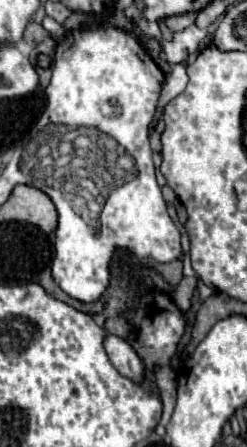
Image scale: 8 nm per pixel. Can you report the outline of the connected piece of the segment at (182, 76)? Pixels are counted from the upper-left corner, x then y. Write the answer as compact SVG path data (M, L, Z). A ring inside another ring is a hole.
M180 63L178 65L172 65L172 71L164 83L164 89L162 89L162 95L160 95L160 101L158 101L158 111L156 115L160 113L160 109L164 109L164 105L174 99L176 95L180 95L188 85L188 73L186 69L180 69Z

